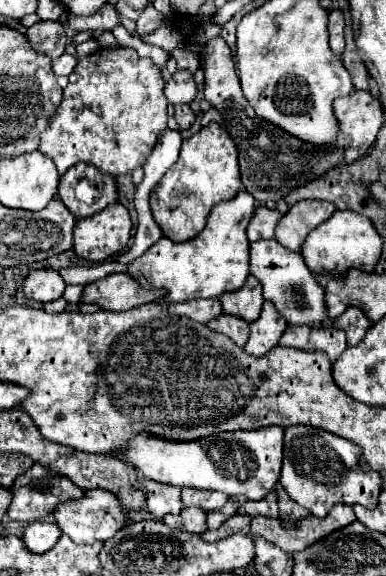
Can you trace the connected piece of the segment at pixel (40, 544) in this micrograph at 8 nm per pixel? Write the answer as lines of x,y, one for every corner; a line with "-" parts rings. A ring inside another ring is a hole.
33,521
27,525
23,533
23,541
29,551
33,553
43,553
49,551
61,537
61,531
55,523
45,523
45,521

